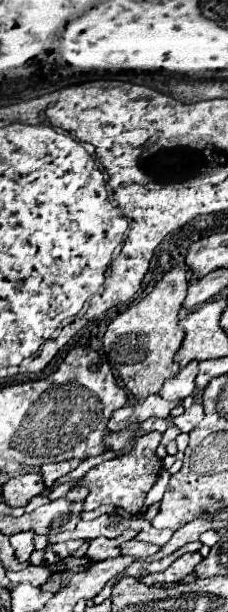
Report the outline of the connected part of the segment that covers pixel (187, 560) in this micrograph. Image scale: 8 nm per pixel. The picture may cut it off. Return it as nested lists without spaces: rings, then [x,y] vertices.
[[[185,553],[177,561],[173,561],[165,571],[161,573],[149,573],[143,577],[145,585],[155,585],[155,583],[181,583],[187,575],[195,571],[195,565],[201,561],[199,553]]]

